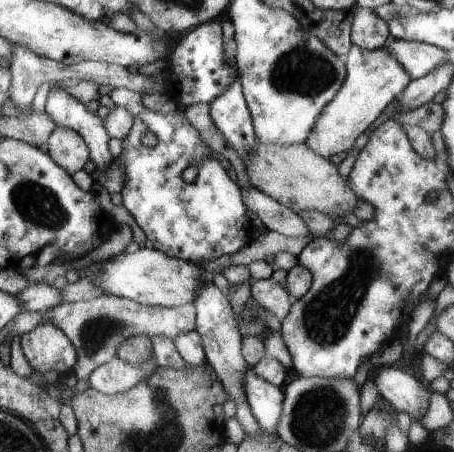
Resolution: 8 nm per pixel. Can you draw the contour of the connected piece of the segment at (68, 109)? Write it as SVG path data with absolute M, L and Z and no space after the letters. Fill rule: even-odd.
M54 84L47 97L45 112L57 127L65 127L82 135L86 145L90 146L91 158L100 171L113 164L113 158L107 150L110 133L105 122L101 122L97 113L89 112L80 99Z

